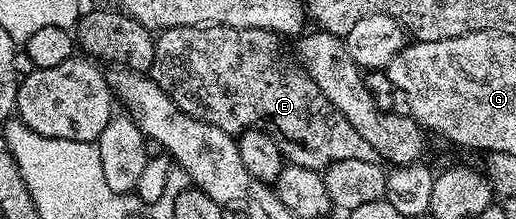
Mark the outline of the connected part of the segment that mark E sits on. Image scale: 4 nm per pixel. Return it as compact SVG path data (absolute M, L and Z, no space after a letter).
M219 24L164 28L157 33L155 60L148 75L170 95L182 112L225 132L234 134L243 125L254 124L254 116L262 116L262 125L278 136L287 156L292 157L290 164L296 167L324 170L345 160L379 163L378 152L372 150L372 146L356 134L352 122L348 122L348 118L324 98L320 86L316 86L316 82L312 82L312 78L301 71L290 56L291 61L286 57L281 42L275 33L263 28L229 28Z

